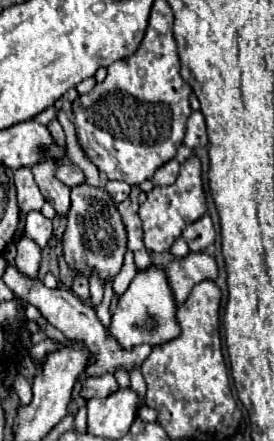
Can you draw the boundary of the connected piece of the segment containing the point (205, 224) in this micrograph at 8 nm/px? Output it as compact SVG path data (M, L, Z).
M204 214L196 222L188 224L182 230L182 238L186 240L186 244L190 246L192 252L204 252L210 244L214 244L214 238L216 238L216 232L214 232L210 216Z

